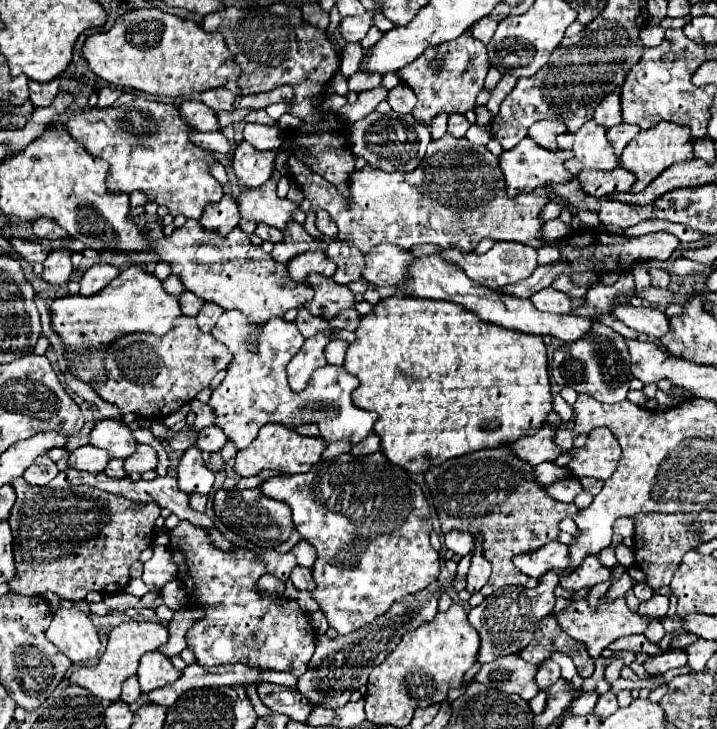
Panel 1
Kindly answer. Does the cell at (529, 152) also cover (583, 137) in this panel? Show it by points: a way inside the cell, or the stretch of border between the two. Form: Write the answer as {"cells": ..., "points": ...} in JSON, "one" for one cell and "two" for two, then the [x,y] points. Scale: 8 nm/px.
{"cells":"two","points":[[559,149],[573,152],[573,158],[565,163],[565,167],[569,169],[571,173],[577,175]]}

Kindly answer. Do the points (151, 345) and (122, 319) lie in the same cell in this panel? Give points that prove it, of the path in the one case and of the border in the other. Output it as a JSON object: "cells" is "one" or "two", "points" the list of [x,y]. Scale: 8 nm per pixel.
{"cells":"two","points":[[110,345],[119,337],[124,337],[131,333],[148,333],[154,336],[164,336],[173,328]]}

